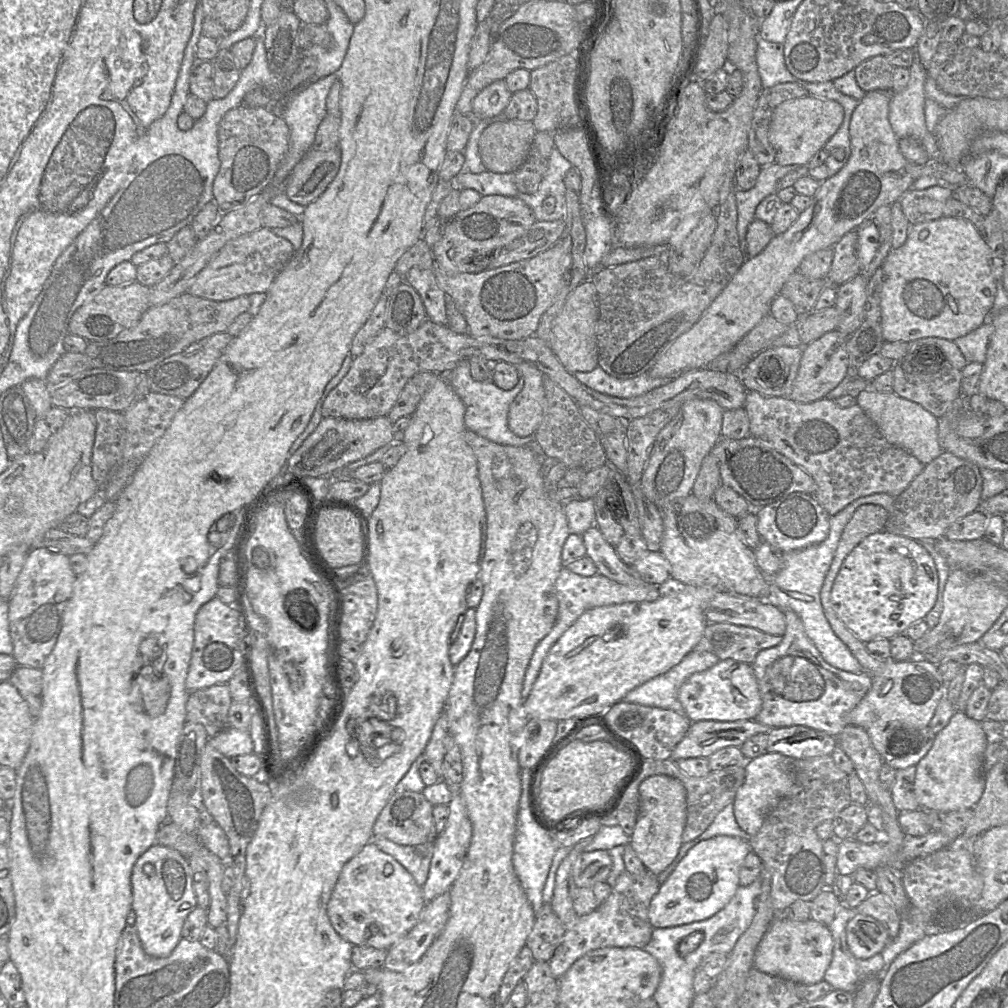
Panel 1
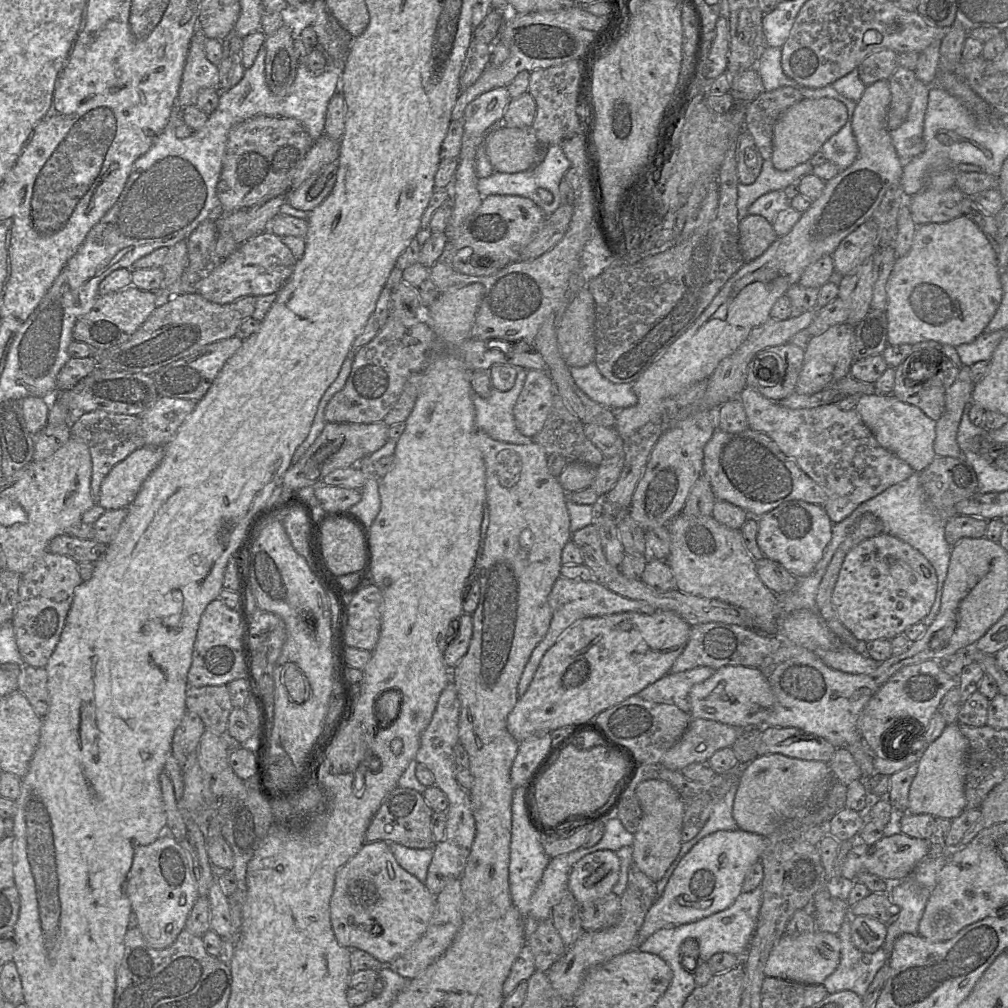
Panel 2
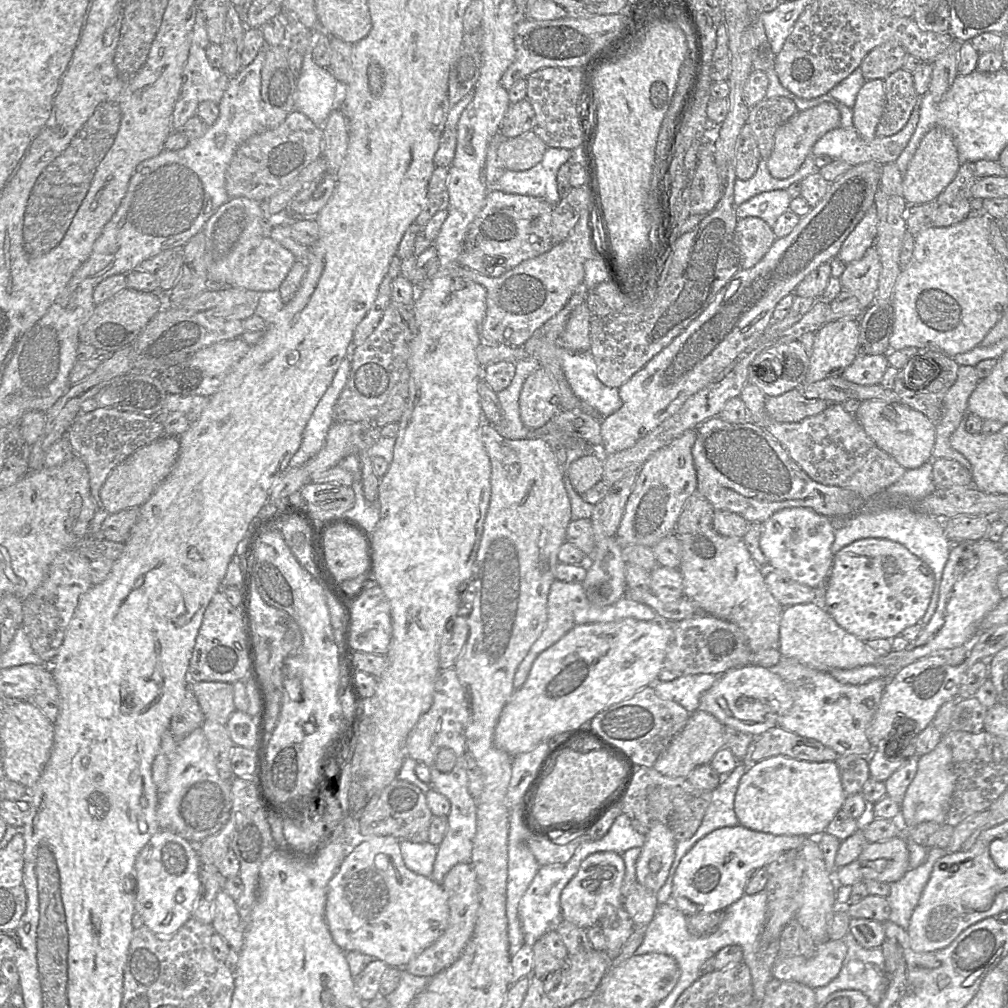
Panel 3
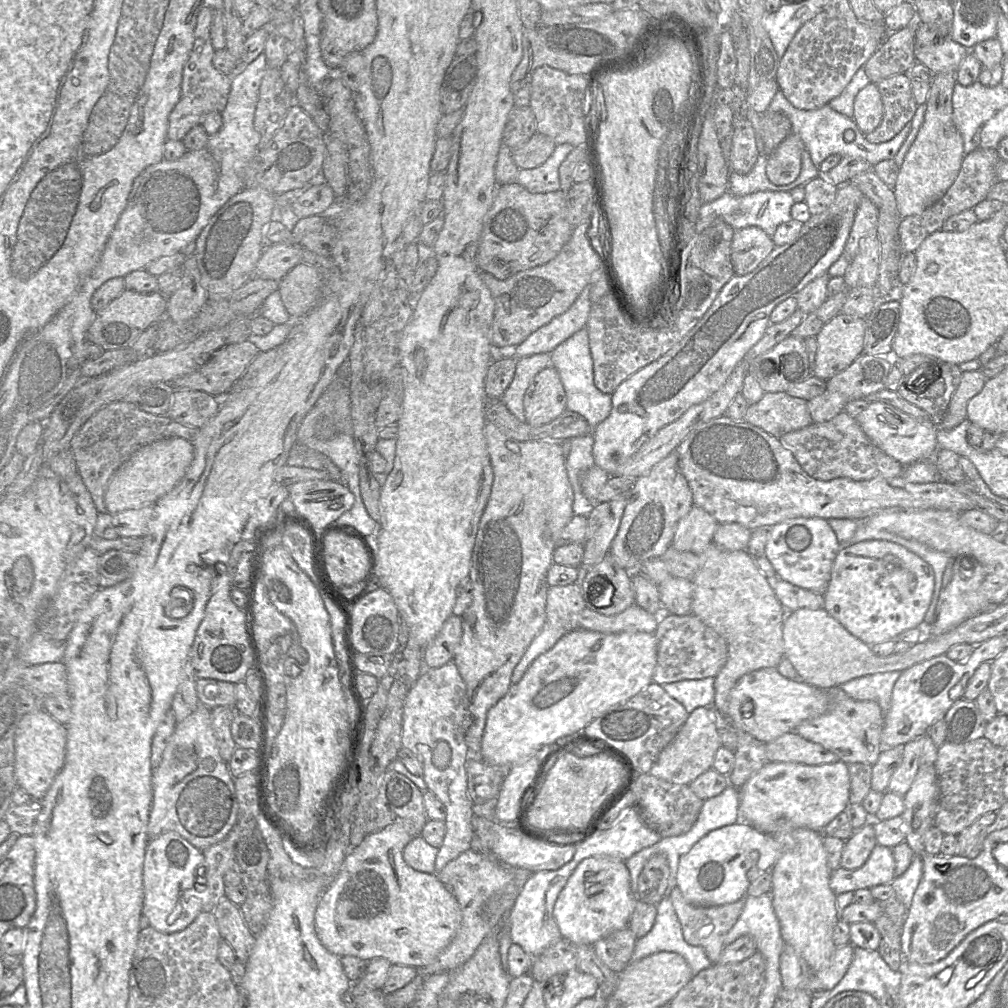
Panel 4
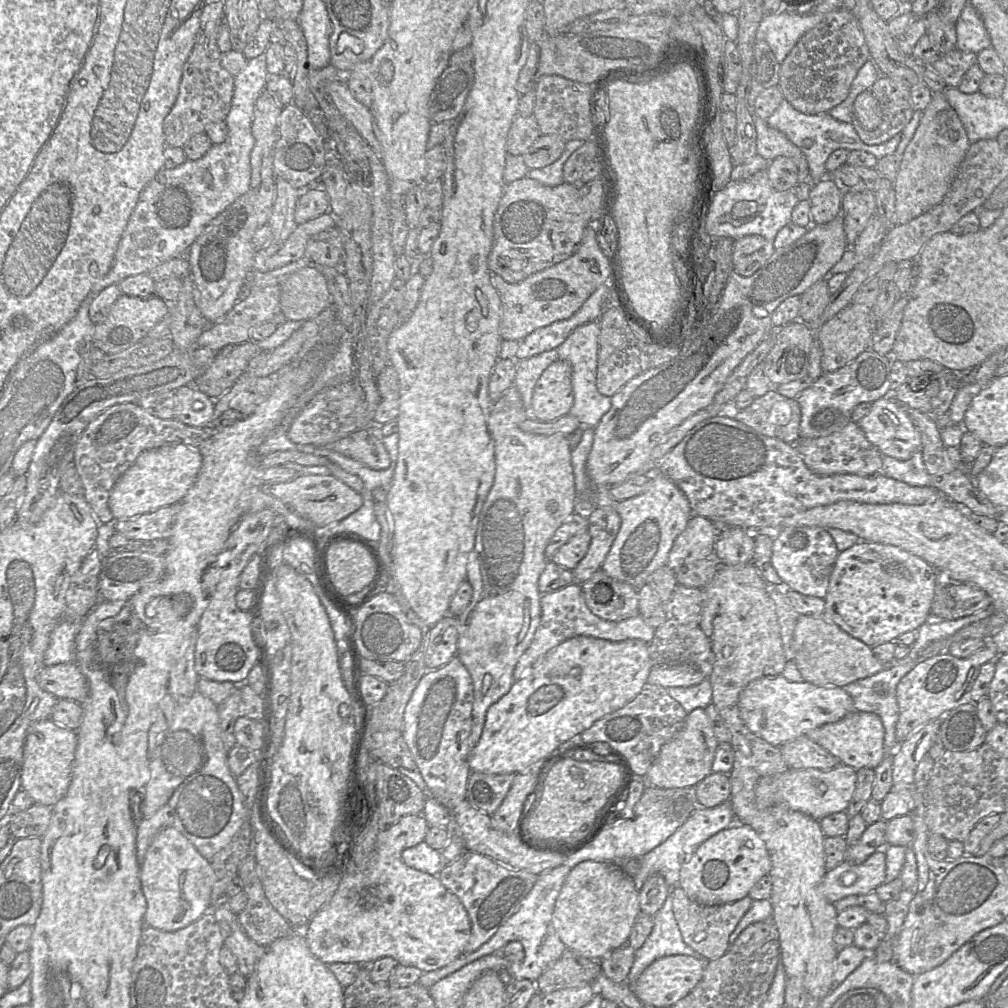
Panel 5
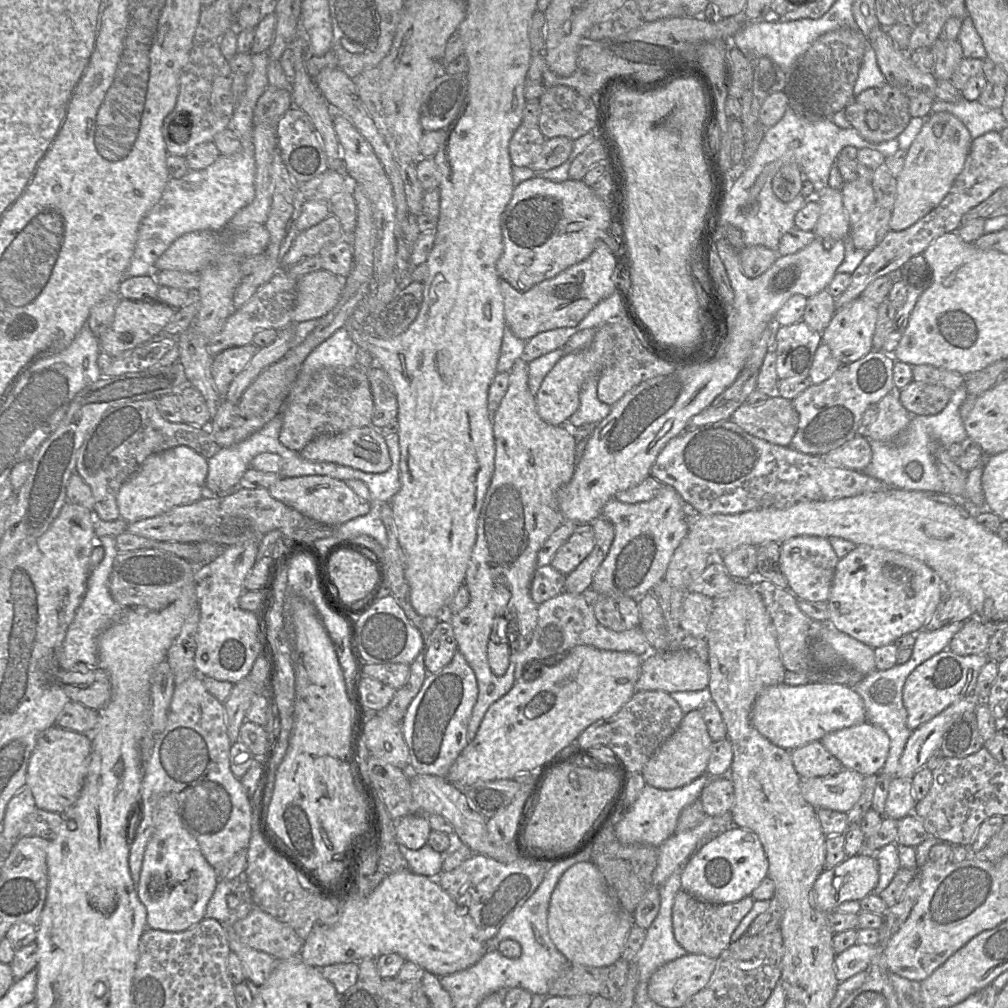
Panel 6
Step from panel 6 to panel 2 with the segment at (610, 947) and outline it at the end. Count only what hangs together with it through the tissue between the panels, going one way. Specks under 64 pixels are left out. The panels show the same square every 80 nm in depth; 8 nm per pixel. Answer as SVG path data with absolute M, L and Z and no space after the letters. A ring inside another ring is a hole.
M600 850L581 858L568 877L568 890L582 905L609 894L619 878L620 860L616 852Z

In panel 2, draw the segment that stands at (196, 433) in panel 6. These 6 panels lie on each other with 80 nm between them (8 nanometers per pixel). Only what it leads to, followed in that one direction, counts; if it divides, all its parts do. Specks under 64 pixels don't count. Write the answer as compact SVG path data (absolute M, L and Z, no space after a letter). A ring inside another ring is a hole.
M103 410L74 413L70 423L70 434L72 439L85 443L89 448L92 461L91 494L95 503L99 501L101 484L112 467L145 445L144 430L139 415Z

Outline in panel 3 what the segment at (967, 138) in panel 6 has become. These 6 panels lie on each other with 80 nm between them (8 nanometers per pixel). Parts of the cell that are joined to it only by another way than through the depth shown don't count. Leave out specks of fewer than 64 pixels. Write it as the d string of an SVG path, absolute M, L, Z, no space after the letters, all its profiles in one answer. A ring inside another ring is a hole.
M955 39L933 63L929 92L935 101L941 100L958 75L957 66L962 43ZM934 127L922 138L903 175L902 197L908 206L936 199L954 180L960 168L958 151L952 136L942 127Z

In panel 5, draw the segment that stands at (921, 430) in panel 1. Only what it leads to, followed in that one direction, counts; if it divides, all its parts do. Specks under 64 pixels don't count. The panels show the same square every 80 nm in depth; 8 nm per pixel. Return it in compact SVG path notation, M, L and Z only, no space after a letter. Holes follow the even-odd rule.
M892 396L882 397L873 403L868 414L858 422L866 438L881 452L897 460L908 460L918 450L922 450L922 438L918 428L914 425L907 413L902 409L900 404Z

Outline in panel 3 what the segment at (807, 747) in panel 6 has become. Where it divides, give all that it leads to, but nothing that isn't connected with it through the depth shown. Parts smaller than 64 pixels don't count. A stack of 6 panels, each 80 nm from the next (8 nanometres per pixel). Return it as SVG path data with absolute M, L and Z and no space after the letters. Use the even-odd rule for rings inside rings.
M775 726L756 737L748 753L748 759L744 759L741 763L750 766L752 763L777 755L809 762L835 762L839 756L817 740Z

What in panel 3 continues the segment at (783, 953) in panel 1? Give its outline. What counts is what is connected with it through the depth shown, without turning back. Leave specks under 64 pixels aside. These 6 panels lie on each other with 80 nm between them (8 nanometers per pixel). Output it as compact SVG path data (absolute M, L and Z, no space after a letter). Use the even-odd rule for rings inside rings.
M828 939L817 946L812 957L777 957L772 967L775 979L793 981L817 989L827 985L840 972L847 954L843 940Z

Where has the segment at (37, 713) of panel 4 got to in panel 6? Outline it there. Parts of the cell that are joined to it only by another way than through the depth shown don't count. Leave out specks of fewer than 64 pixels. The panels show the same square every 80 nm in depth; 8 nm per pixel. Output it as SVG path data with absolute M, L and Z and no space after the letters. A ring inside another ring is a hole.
M52 725L38 735L26 775L26 787L31 790L37 808L63 813L76 802L88 772L91 749L89 734L58 725Z

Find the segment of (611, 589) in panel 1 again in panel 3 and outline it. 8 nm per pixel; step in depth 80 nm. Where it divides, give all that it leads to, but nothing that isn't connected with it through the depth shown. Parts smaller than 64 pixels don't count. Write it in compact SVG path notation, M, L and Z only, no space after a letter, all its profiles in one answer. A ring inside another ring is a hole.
M555 579L550 587L548 595L548 612L547 623L540 637L531 646L528 654L520 663L515 676L514 688L521 688L526 682L531 671L532 665L538 655L544 650L551 647L559 639L561 639L568 631L577 625L588 623L608 623L619 621L625 618L634 618L643 621L652 621L658 619L658 615L654 609L636 600L630 599L628 596L622 597L616 603L608 606L595 606L592 604L585 593L584 587L580 582L564 582Z

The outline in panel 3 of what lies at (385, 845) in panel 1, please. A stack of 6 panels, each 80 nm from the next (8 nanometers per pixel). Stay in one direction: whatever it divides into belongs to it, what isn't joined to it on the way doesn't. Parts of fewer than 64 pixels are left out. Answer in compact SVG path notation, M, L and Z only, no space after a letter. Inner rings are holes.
M400 840L400 851L405 866L425 877L432 876L438 846L430 842L414 843Z

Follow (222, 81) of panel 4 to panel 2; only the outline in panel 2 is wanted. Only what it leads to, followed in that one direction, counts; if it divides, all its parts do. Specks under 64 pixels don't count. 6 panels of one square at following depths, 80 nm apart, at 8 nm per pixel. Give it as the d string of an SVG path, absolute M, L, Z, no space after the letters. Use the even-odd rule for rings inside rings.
M198 28L190 42L178 92L177 105L181 109L195 105L197 95L202 89L219 90L218 67L206 58L205 41L206 36Z

